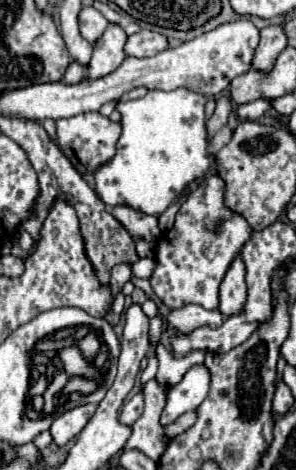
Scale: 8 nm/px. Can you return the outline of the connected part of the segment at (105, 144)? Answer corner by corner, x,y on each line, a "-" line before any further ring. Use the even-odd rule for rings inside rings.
83,112
79,116
57,120
57,144
67,158
71,156
77,158
77,162
81,164
81,174
85,176
95,174
103,164
107,164
115,156
117,152
115,144
119,136
121,136
121,124
109,120
107,116
101,116
99,112

